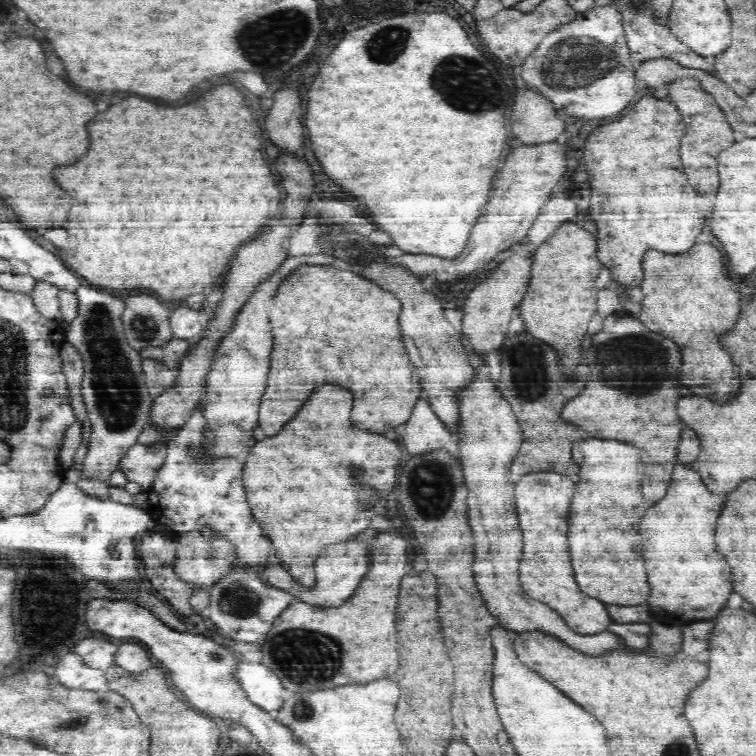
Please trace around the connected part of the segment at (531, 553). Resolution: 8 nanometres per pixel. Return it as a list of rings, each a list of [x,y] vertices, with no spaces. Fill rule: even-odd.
[[[534,471],[520,476],[514,482],[515,507],[519,530],[522,530],[522,560],[520,560],[520,582],[523,591],[533,599],[546,604],[576,632],[593,635],[606,631],[610,618],[604,604],[596,598],[578,592],[572,578],[570,556],[568,556],[568,506],[576,490],[576,482],[570,476],[558,472]]]

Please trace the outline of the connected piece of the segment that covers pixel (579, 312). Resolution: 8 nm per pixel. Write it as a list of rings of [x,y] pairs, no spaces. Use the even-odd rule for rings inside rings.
[[[566,221],[554,236],[550,236],[550,240],[538,248],[536,262],[532,266],[530,296],[526,296],[526,304],[520,308],[526,326],[534,336],[556,344],[556,338],[568,342],[572,338],[580,340],[586,334],[586,326],[596,314],[598,302],[598,286],[594,280],[603,266],[596,254],[596,244],[598,242],[592,232]]]

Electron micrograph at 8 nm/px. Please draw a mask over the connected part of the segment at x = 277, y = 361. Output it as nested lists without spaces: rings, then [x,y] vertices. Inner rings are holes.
[[[304,263],[297,266],[286,278],[281,280],[277,291],[269,305],[269,322],[272,330],[270,353],[270,372],[266,392],[261,396],[259,404],[259,435],[272,436],[298,412],[298,404],[308,396],[314,384],[322,384],[322,380],[338,382],[352,390],[352,424],[358,428],[374,428],[374,432],[384,432],[390,426],[402,424],[410,418],[414,404],[420,398],[418,386],[418,370],[408,358],[404,342],[398,330],[398,314],[400,303],[396,295],[375,283],[358,275],[351,268],[337,265],[313,265]],[[296,342],[328,342],[328,344],[296,344]],[[334,348],[334,356],[326,356],[328,350]],[[326,360],[330,360],[328,376],[322,374],[326,368]]]

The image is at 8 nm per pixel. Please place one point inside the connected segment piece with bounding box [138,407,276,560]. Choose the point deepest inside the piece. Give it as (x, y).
(186, 493)

